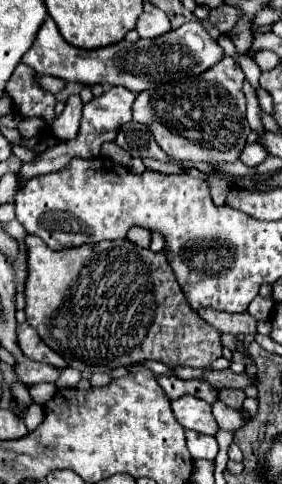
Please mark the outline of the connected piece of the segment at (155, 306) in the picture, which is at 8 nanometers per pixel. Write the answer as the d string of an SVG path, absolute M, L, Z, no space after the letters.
M27 236L29 276L25 284L27 322L37 330L43 342L67 362L79 360L87 366L121 368L139 360L159 360L171 368L191 366L207 368L221 356L221 332L193 312L173 278L165 252L151 252L129 240L105 240L67 250L51 250L41 238Z

